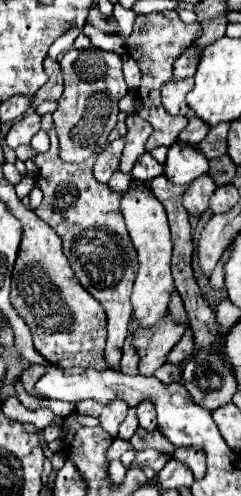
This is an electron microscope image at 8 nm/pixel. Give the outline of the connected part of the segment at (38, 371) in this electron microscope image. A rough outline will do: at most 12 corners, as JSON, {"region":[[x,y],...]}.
{"region":[[30,366],[20,374],[28,394],[40,398],[34,390],[44,374],[44,366]]}

